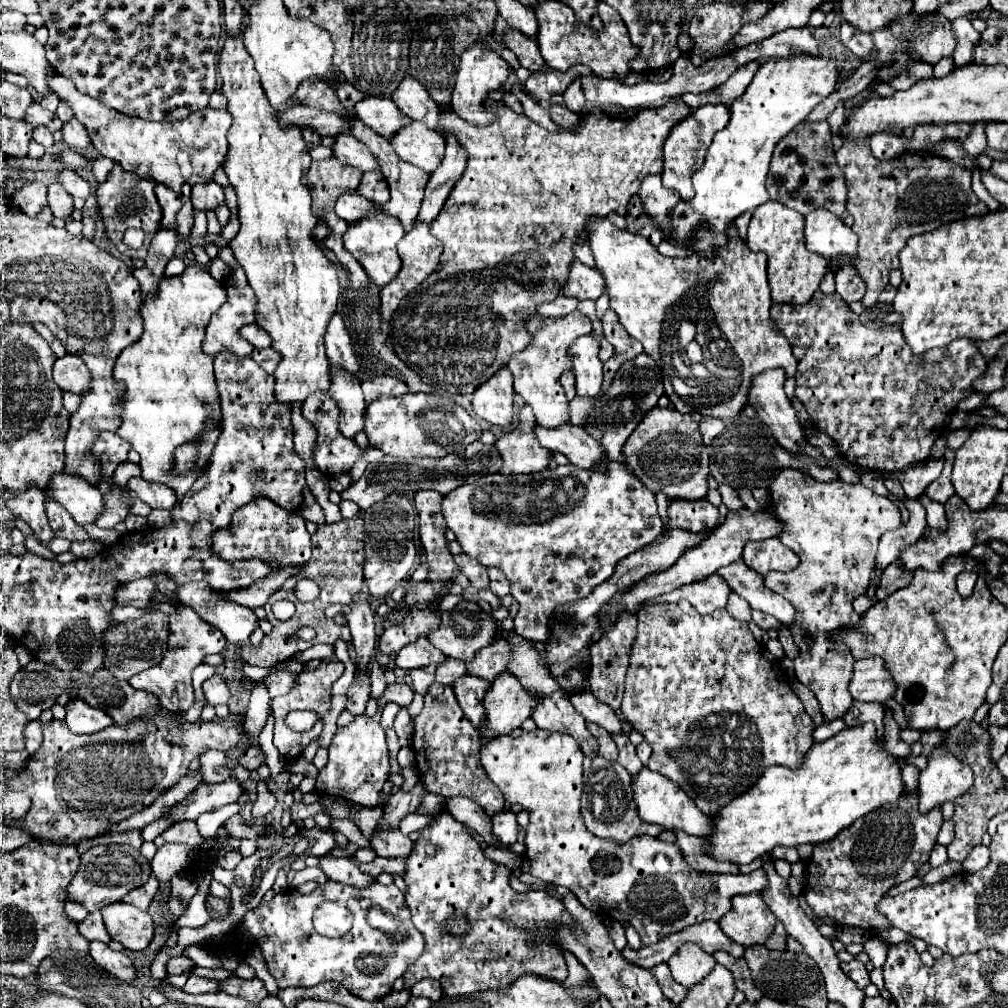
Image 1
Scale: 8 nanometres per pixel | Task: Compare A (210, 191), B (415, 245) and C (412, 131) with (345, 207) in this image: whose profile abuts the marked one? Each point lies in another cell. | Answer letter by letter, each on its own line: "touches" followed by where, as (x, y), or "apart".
A: apart
B: apart
C: apart

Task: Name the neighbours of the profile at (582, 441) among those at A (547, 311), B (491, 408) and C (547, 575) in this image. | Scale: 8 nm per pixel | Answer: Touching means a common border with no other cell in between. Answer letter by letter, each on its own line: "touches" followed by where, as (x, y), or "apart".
A: apart
B: apart
C: touches (589, 470)

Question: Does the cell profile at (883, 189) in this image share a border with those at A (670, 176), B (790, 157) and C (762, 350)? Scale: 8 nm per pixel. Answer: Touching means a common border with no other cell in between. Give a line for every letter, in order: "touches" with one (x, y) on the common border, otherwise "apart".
A: apart
B: touches (840, 168)
C: apart

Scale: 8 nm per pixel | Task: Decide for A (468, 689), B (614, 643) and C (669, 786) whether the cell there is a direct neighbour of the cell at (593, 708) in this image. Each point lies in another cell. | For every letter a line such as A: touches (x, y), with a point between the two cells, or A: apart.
A: apart
B: touches (599, 699)
C: apart

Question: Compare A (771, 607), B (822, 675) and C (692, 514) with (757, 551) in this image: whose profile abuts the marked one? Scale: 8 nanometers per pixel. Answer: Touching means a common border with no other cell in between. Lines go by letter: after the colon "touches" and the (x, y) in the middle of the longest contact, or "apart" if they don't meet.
A: touches (752, 568)
B: touches (789, 550)
C: apart

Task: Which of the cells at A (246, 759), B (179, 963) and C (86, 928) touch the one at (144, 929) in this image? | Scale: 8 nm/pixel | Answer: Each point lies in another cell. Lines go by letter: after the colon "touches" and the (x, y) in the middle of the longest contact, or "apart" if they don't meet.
A: apart
B: apart
C: touches (104, 925)

